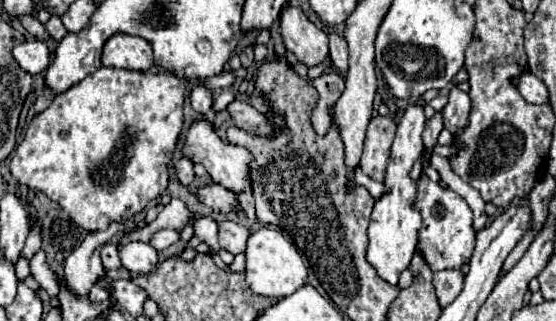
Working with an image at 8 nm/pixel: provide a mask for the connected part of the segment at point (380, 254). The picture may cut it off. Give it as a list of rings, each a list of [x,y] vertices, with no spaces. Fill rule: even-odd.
[[[411,105],[403,117],[397,121],[397,137],[391,147],[391,159],[387,165],[385,181],[383,185],[387,191],[375,201],[367,235],[369,235],[369,249],[367,249],[367,261],[375,267],[375,271],[391,285],[397,285],[399,273],[405,271],[411,263],[411,257],[415,253],[415,235],[419,235],[419,211],[415,211],[415,179],[409,177],[409,171],[413,169],[415,161],[423,153],[423,141],[421,133],[425,127],[425,115],[423,107]]]

